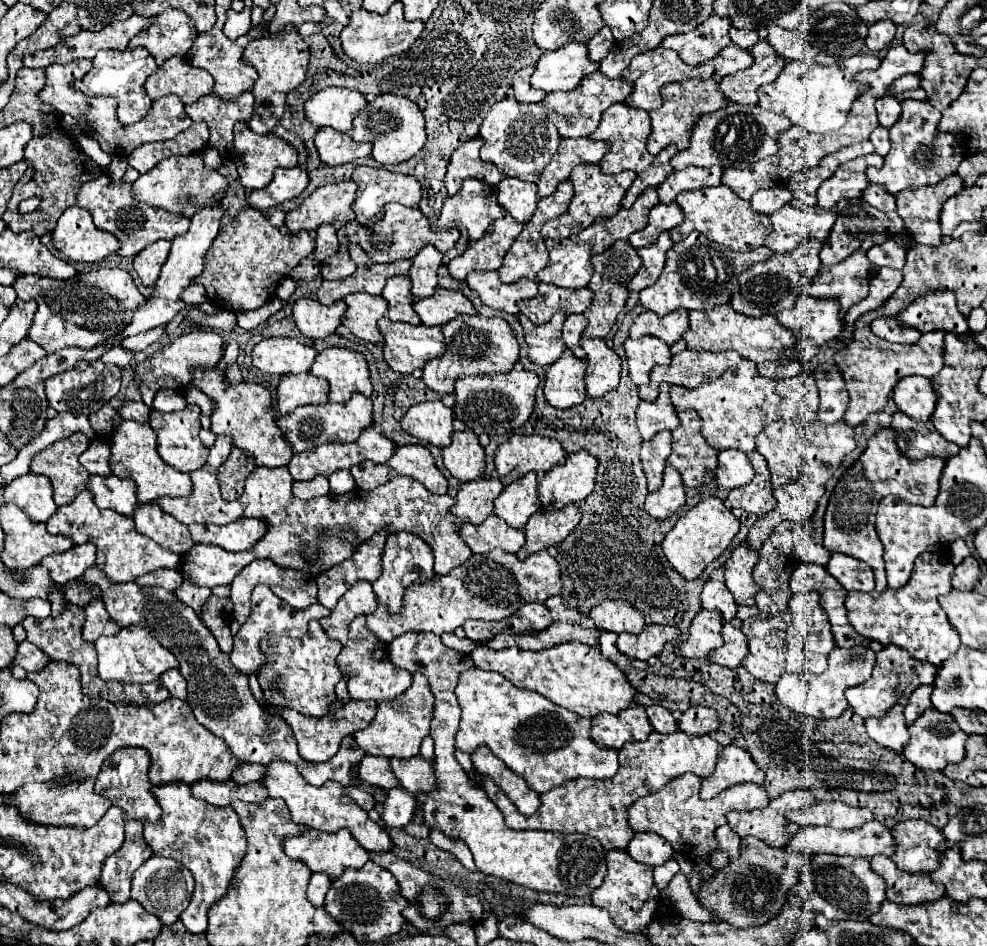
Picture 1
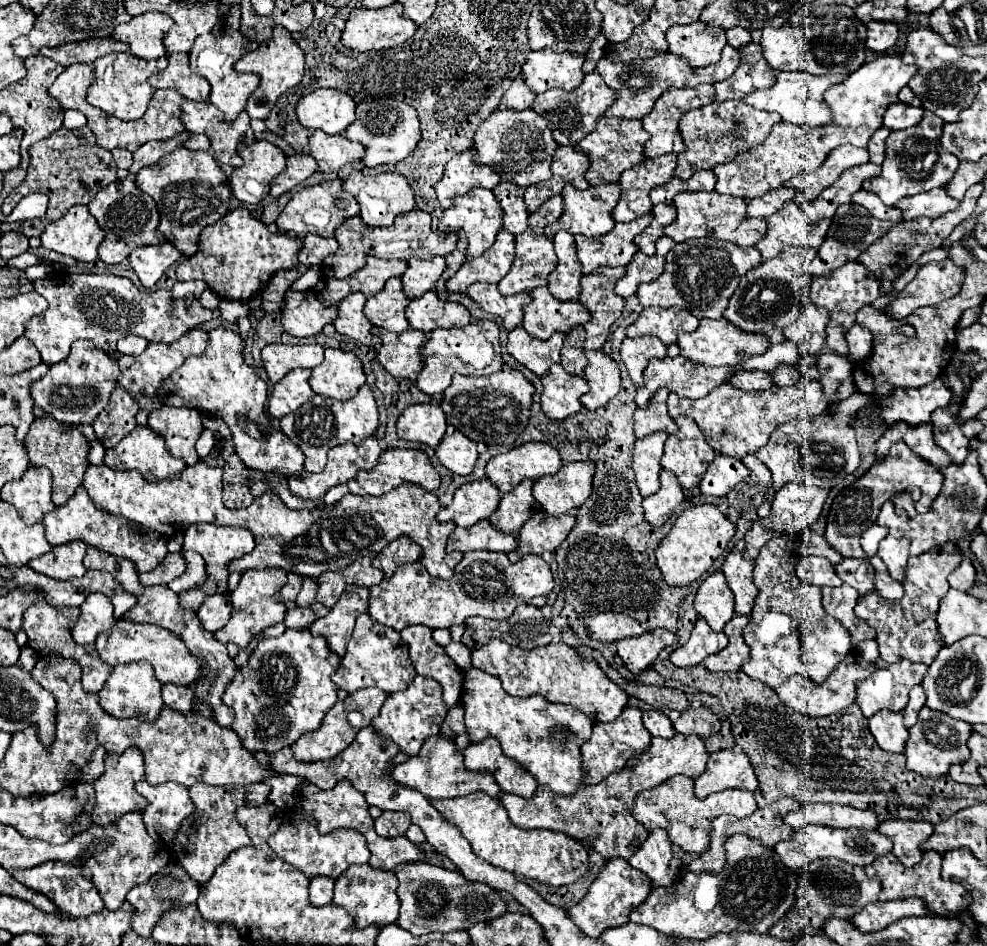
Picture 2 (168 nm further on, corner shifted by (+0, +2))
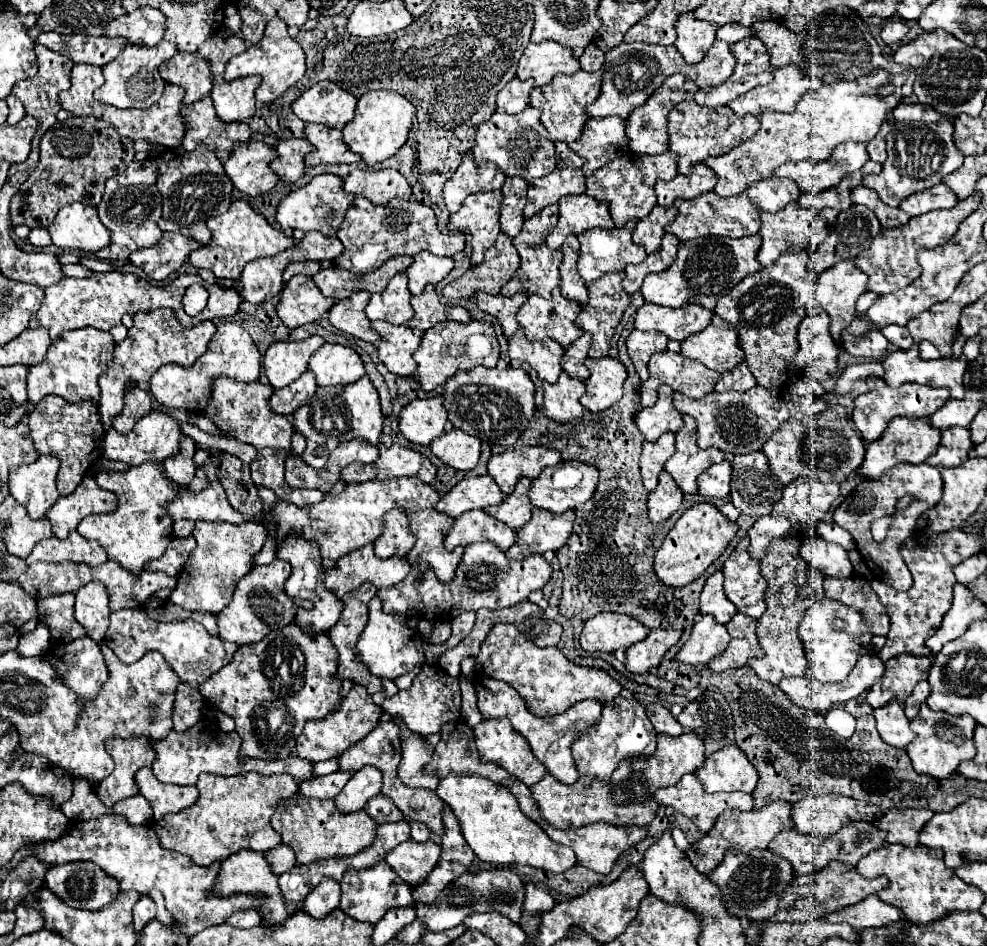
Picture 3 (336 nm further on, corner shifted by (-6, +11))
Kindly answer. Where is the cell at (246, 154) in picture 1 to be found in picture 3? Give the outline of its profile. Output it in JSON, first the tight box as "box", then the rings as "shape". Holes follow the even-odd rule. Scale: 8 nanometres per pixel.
{"box":[224,140,278,198],"shape":[[[250,140],[234,146],[230,158],[224,162],[224,170],[240,192],[254,198],[272,190],[278,182],[270,170],[272,158],[274,150],[268,144]]]}

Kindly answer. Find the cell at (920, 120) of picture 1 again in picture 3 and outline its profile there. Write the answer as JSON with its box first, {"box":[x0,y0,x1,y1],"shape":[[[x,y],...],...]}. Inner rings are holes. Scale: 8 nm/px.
{"box":[862,120,964,208],"shape":[[[940,120],[932,126],[912,126],[906,122],[894,122],[890,134],[886,136],[888,158],[882,164],[882,172],[876,176],[864,176],[862,184],[876,190],[878,198],[892,208],[896,208],[900,200],[908,198],[910,194],[940,184],[944,176],[954,172],[964,162],[964,154],[954,146],[952,134],[954,126],[946,120]]]}

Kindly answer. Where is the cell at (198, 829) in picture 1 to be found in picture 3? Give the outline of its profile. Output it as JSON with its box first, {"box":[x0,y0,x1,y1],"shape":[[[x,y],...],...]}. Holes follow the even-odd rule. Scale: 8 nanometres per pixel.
{"box":[136,768,198,820],"shape":[[[140,768],[136,772],[136,786],[138,794],[144,796],[152,810],[154,810],[154,820],[160,820],[166,814],[180,812],[188,806],[192,806],[198,798],[198,790],[194,786],[176,786],[176,784],[162,784],[152,768]]]}

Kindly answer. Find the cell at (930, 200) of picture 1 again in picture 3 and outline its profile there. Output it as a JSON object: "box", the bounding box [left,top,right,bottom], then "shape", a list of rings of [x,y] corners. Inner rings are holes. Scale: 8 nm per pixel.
{"box":[900,184,958,216],"shape":[[[936,184],[928,190],[912,194],[912,198],[906,198],[900,204],[900,210],[904,210],[908,216],[920,216],[930,210],[940,210],[940,208],[954,208],[958,202],[956,194],[948,190],[946,184]]]}

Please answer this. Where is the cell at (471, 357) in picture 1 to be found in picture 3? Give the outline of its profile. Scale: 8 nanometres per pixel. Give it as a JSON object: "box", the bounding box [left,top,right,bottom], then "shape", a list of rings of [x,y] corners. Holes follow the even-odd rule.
{"box":[414,320,500,392],"shape":[[[476,320],[468,324],[440,322],[438,326],[424,332],[418,350],[414,352],[414,360],[418,364],[418,382],[426,392],[430,392],[436,386],[442,386],[458,370],[472,370],[476,366],[494,368],[498,356],[500,356],[500,348],[492,324],[476,322]]]}

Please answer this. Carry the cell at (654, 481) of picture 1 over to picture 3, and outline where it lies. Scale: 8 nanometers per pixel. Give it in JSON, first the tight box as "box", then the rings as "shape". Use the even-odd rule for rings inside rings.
{"box":[640,434,674,492],"shape":[[[662,434],[656,442],[644,442],[642,454],[640,454],[640,470],[642,470],[642,482],[648,492],[652,492],[658,484],[658,474],[662,472],[664,462],[674,452],[674,434]]]}

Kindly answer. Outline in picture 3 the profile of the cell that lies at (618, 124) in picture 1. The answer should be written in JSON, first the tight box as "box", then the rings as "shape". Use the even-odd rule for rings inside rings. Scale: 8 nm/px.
{"box":[570,118,630,176],"shape":[[[590,118],[582,128],[582,134],[570,148],[586,160],[582,166],[584,176],[594,174],[604,164],[630,152],[626,146],[628,138],[624,132],[624,120],[620,118]]]}

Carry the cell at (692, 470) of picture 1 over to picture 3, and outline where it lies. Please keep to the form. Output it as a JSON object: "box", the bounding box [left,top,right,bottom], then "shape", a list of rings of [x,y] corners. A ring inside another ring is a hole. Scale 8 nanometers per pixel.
{"box":[664,416,726,494],"shape":[[[684,416],[684,426],[676,432],[676,452],[668,458],[664,470],[676,480],[684,494],[696,494],[696,478],[724,458],[726,454],[722,450],[702,450],[696,444],[696,420],[692,416]]]}

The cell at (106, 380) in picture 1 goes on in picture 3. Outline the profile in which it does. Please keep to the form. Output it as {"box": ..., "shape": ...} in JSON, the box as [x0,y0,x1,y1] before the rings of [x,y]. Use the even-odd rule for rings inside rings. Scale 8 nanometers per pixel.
{"box":[28,328,114,404],"shape":[[[80,328],[62,334],[56,342],[50,344],[44,360],[28,368],[28,400],[38,404],[48,394],[58,394],[64,400],[80,402],[92,400],[98,402],[98,378],[106,370],[106,364],[112,360],[114,338],[110,332],[100,332],[96,328]]]}

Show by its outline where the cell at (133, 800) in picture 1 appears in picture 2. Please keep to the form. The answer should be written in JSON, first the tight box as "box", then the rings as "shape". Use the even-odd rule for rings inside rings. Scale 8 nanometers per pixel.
{"box":[92,747,148,827],"shape":[[[138,747],[126,749],[120,757],[118,755],[108,755],[104,759],[104,773],[94,781],[94,791],[96,791],[96,805],[92,811],[92,821],[100,827],[112,825],[118,821],[122,815],[138,811],[142,813],[148,805],[148,801],[136,793],[134,785],[144,779],[144,755],[138,751]]]}

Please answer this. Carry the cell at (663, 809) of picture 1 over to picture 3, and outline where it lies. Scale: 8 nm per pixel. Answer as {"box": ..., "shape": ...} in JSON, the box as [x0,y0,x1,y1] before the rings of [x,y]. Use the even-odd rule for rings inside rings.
{"box":[656,774,754,832],"shape":[[[684,774],[680,778],[678,784],[674,786],[668,786],[668,788],[660,788],[656,792],[656,800],[660,806],[672,806],[674,810],[682,812],[686,818],[690,818],[702,832],[708,832],[716,818],[724,812],[724,810],[752,810],[754,806],[754,800],[750,794],[744,794],[744,792],[716,792],[716,794],[708,794],[702,786],[700,786],[700,780],[694,776],[694,774]]]}

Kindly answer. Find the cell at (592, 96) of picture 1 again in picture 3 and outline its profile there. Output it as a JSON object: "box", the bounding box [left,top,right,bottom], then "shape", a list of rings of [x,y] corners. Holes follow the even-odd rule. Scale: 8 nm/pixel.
{"box":[530,70,602,144],"shape":[[[578,70],[570,76],[558,74],[552,78],[550,84],[538,86],[530,92],[530,106],[538,108],[542,112],[540,122],[548,130],[552,142],[570,144],[580,136],[580,130],[584,128],[584,122],[588,120],[586,106],[590,106],[596,100],[596,96],[600,94],[600,82],[602,82],[602,72],[592,74],[592,72]]]}

